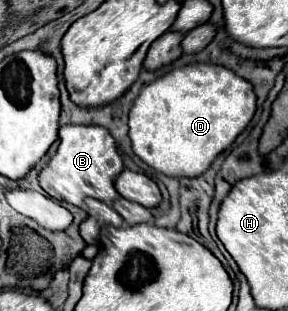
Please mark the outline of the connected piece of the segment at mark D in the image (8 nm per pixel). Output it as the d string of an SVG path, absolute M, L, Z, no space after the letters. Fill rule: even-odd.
M188 64L156 78L142 88L130 110L134 154L150 168L172 178L196 178L248 126L256 112L252 86L216 64Z

